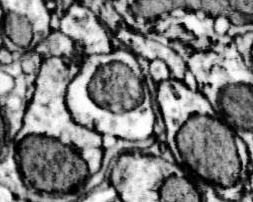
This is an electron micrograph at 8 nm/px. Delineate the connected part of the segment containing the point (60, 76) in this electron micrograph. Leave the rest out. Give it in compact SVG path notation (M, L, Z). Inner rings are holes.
M64 57L44 59L42 69L40 69L38 79L36 79L36 91L34 91L32 103L26 109L24 127L16 135L16 143L20 143L22 139L26 139L30 135L42 135L42 137L58 139L64 145L70 145L80 153L80 157L86 161L88 177L90 177L100 169L102 164L102 136L96 131L88 131L86 127L74 123L74 119L70 117L70 111L66 109L66 101L64 101L70 81L72 81L72 73L70 73L70 61L68 59L64 59Z

